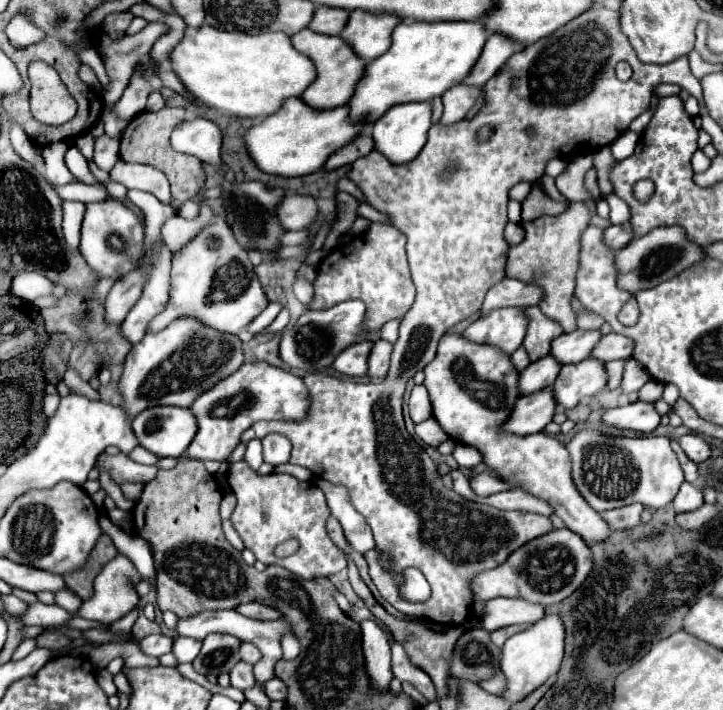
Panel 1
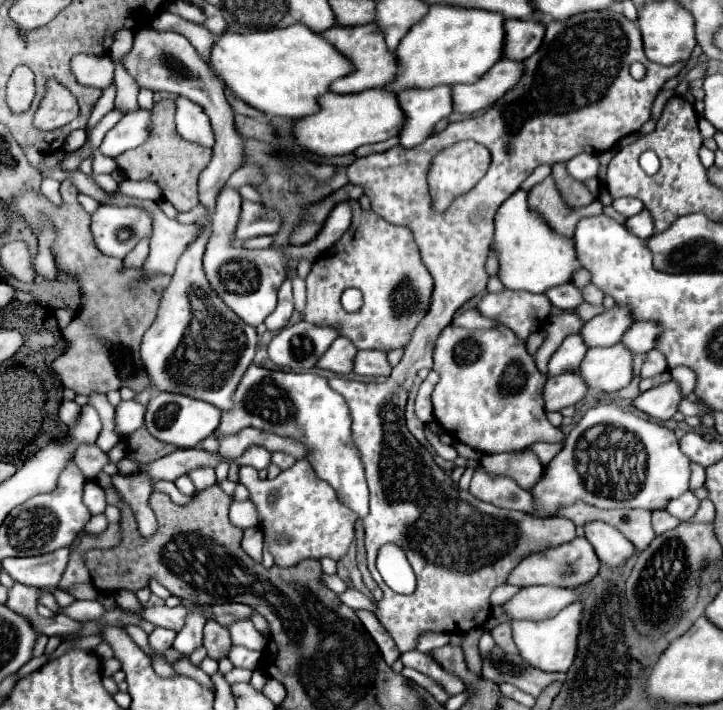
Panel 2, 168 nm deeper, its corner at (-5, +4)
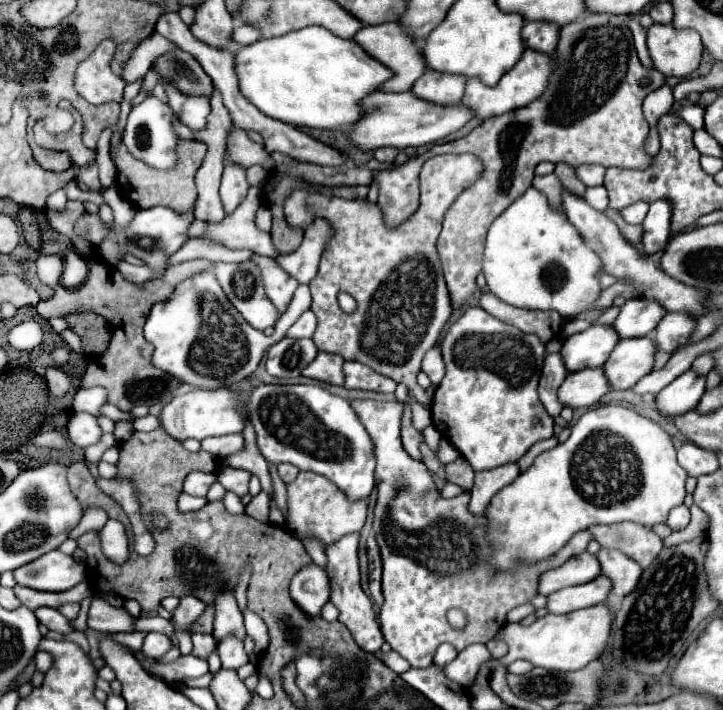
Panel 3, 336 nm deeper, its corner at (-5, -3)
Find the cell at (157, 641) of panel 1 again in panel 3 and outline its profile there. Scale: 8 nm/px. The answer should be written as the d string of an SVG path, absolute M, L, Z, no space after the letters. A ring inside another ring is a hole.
M148 633L146 639L144 639L144 647L142 647L142 653L148 655L148 657L162 657L168 649L172 647L172 641L168 635L164 633Z

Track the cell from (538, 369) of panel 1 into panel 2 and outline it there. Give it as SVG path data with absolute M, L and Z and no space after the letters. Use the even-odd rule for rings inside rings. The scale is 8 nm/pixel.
M580 334L566 336L566 340L560 344L560 348L554 352L554 356L548 364L548 376L576 372L580 368L580 362L584 360L586 352L588 352L588 346Z

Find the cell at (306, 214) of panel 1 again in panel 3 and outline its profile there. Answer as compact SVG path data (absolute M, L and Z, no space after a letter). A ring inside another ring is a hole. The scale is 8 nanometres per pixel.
M251 186L246 199L232 215L226 215L216 223L206 223L206 231L200 235L200 239L220 243L228 249L250 249L258 255L274 257L276 251L270 241L270 233L260 231L255 223L255 214L261 205L260 192L259 187Z

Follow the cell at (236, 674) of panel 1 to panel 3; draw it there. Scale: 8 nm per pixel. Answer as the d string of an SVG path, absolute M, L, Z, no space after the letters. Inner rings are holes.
M230 637L230 639L222 639L218 645L218 657L222 661L224 669L238 669L242 665L248 663L246 651L244 651L244 643Z

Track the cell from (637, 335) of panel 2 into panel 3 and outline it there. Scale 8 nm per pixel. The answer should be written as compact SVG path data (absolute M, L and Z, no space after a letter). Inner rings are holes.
M666 313L650 335L654 341L654 347L658 351L666 351L666 353L678 349L690 337L690 333L694 331L694 325L696 325L696 321L686 319L686 315Z

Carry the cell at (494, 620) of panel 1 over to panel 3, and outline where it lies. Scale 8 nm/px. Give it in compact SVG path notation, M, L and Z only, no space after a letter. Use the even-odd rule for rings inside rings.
M600 575L586 585L564 587L560 591L550 593L546 609L548 613L570 613L576 609L584 609L584 607L602 603L608 597L608 593L610 593L610 579Z

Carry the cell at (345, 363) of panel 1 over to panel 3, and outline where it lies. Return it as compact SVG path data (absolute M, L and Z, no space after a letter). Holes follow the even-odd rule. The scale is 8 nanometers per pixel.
M318 353L316 359L302 371L310 379L320 379L332 385L344 385L344 359L334 353Z

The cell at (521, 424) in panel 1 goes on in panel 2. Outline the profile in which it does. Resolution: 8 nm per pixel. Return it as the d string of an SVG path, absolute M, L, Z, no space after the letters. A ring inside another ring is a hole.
M568 372L562 376L550 376L544 386L546 412L558 412L566 406L574 406L586 396L588 388L578 372Z

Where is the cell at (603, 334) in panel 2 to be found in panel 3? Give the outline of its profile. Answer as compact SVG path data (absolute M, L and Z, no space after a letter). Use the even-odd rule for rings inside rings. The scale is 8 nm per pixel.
M628 299L612 327L620 339L632 339L640 335L646 337L658 325L662 315L666 315L666 311L662 311L658 303L650 303L648 299Z

